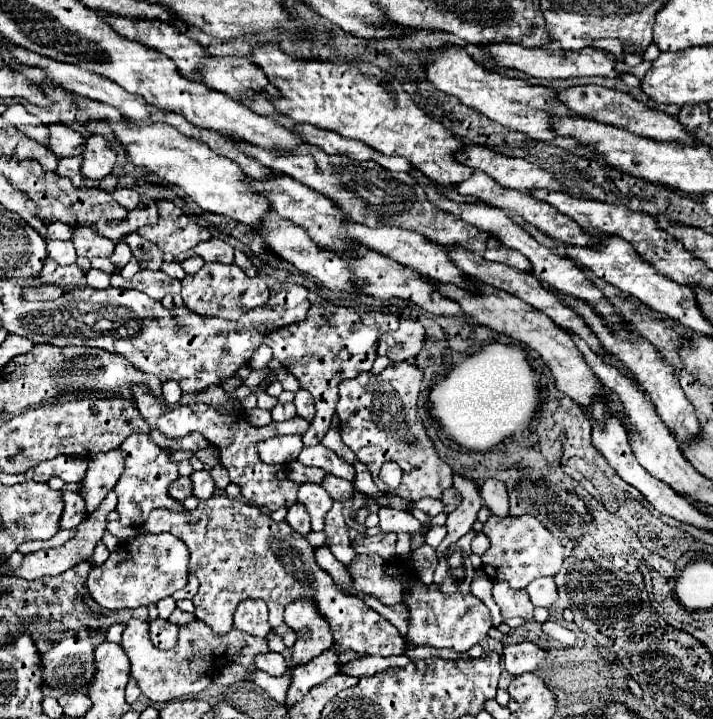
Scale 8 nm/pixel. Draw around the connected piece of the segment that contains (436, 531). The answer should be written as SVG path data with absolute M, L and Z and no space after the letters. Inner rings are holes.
M432 525L432 527L428 529L428 533L426 533L426 543L436 549L436 547L442 543L444 537L446 537L446 527L442 527L442 525Z

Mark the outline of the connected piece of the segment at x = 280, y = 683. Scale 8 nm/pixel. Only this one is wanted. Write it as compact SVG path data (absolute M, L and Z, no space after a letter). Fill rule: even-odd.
M258 671L254 673L254 683L280 703L284 701L284 689L288 689L288 673L284 673L284 677L268 677L268 673Z

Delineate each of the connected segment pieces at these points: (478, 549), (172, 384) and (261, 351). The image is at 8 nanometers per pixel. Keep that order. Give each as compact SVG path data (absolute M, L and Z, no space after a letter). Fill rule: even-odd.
M478 533L478 535L474 537L474 541L472 541L472 553L476 553L476 555L484 555L484 553L488 551L488 547L490 547L488 537L486 537L484 533Z
M166 381L162 385L162 397L166 403L176 403L180 399L182 391L180 391L180 385L176 381Z
M260 345L260 347L256 349L256 353L252 355L250 369L252 369L252 371L264 371L264 369L268 369L270 359L272 359L272 351L270 351L270 347Z

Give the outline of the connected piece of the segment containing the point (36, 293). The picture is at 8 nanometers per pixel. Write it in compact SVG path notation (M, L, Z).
M40 285L40 287L23 288L22 298L26 301L48 301L48 299L58 299L62 293L64 293L64 289L60 289L60 287Z

